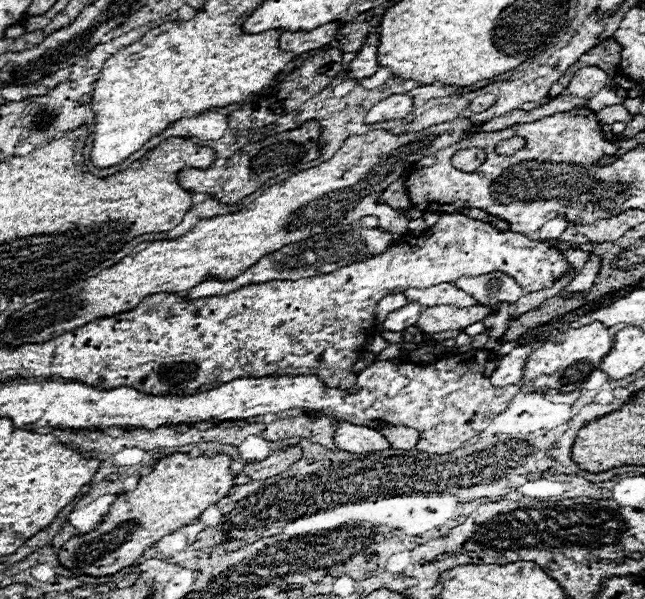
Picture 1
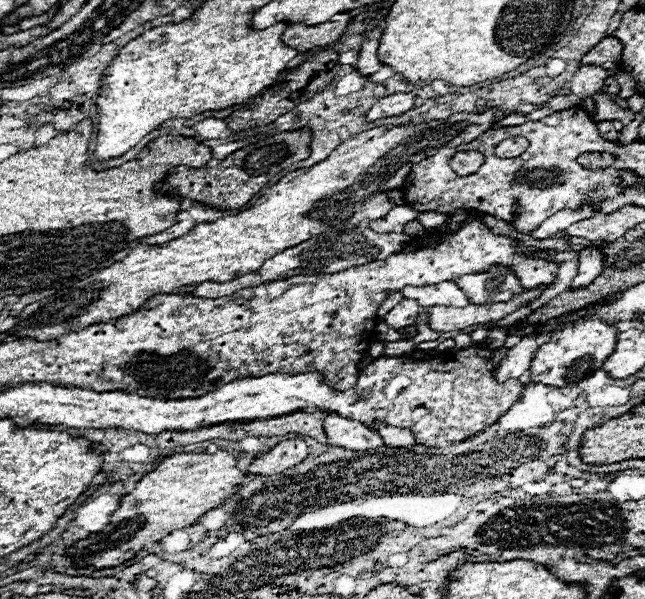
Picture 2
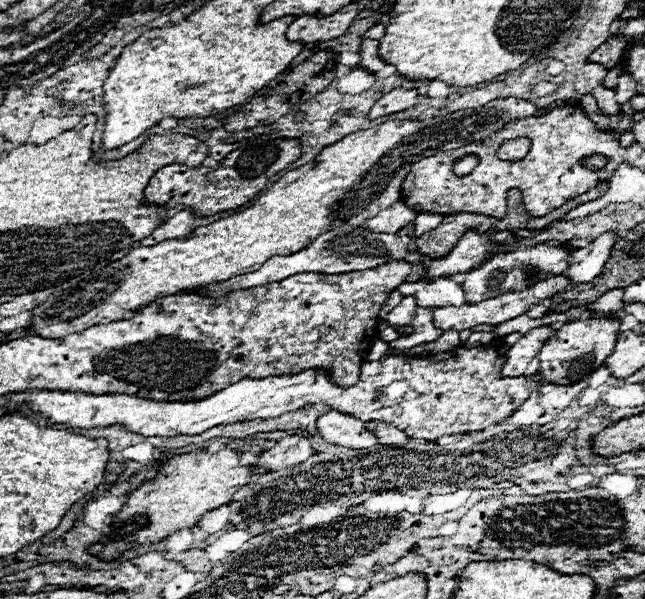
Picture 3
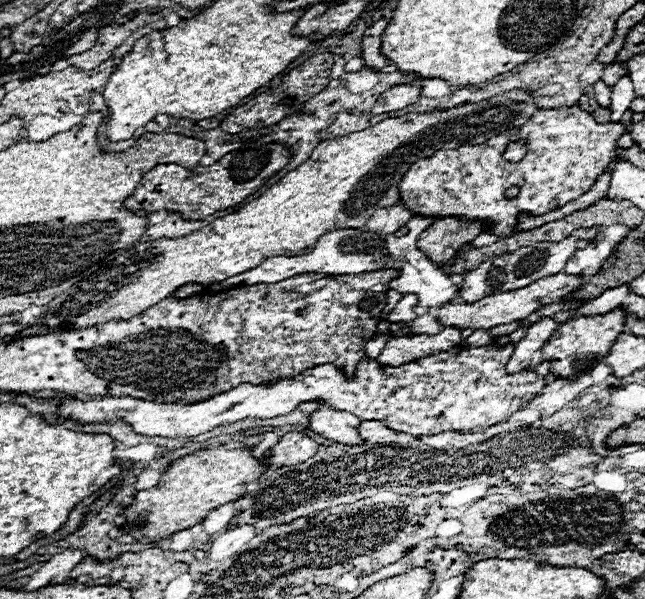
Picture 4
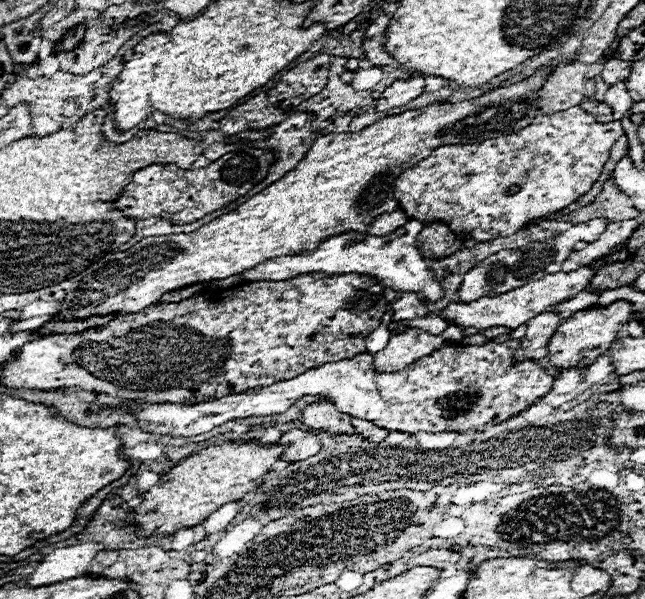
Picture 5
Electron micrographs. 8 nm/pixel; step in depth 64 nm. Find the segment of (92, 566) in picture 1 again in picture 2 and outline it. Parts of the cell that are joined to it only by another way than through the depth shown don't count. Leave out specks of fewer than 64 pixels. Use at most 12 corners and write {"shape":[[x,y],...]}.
{"shape":[[226,450],[172,454],[120,498],[76,568],[120,566],[230,498]]}

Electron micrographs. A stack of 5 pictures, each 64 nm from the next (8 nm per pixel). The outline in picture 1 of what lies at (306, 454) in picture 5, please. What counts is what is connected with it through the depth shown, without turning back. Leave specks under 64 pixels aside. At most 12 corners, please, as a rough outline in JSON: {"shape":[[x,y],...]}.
{"shape":[[300,446],[246,464],[250,480],[266,480],[300,460]]}

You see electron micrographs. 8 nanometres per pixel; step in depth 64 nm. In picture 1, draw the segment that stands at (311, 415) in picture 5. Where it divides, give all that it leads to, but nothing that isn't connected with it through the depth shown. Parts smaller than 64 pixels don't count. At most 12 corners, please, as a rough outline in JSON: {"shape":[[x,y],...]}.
{"shape":[[336,422],[334,444],[350,454],[388,450],[368,426]]}

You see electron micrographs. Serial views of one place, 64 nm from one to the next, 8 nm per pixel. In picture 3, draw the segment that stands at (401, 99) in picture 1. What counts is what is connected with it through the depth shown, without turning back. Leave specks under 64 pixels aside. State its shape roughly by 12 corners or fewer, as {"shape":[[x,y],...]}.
{"shape":[[416,90],[384,94],[368,112],[370,120],[416,106]]}

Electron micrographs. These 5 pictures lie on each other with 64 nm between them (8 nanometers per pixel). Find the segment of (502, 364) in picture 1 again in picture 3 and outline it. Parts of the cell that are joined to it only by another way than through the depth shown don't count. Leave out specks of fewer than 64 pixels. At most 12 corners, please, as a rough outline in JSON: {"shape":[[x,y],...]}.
{"shape":[[534,328],[510,346],[502,376],[522,376],[554,330]]}

